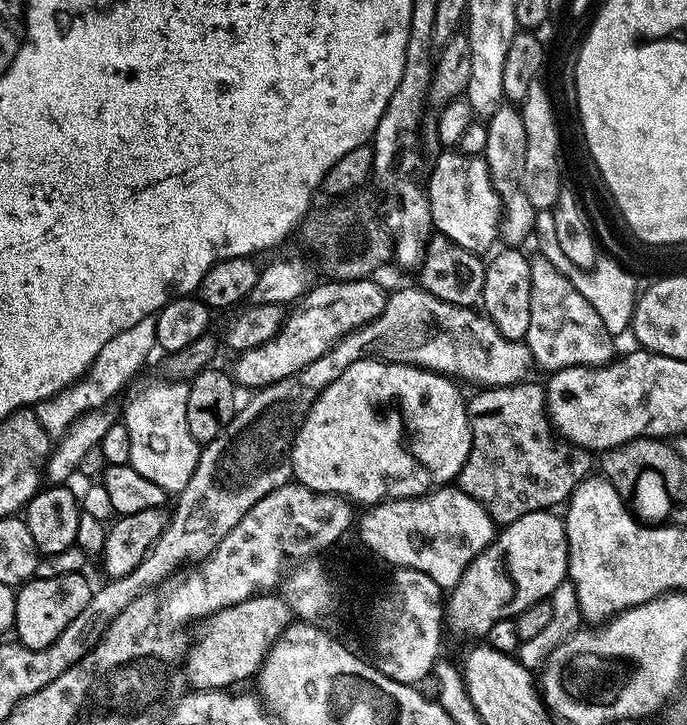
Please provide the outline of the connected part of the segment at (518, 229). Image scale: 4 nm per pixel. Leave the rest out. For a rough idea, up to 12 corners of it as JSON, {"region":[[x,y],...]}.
{"region":[[501,103],[482,153],[502,203],[502,240],[523,245],[537,209],[521,184],[526,126]]}

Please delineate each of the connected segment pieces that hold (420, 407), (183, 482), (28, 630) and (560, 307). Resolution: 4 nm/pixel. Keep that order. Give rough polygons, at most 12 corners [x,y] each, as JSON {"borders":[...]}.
{"borders":[[[354,362],[306,414],[293,477],[356,506],[451,485],[449,377]],[[152,380],[128,400],[128,463],[178,494],[201,445],[188,384]],[[84,572],[16,588],[15,639],[42,650],[86,610]],[[541,254],[530,260],[533,361],[549,373],[615,357],[614,338]]]}

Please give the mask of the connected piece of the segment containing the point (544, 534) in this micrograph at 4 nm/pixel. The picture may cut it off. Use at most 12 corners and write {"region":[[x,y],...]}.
{"region":[[552,510],[503,525],[446,600],[476,638],[568,574]]}

